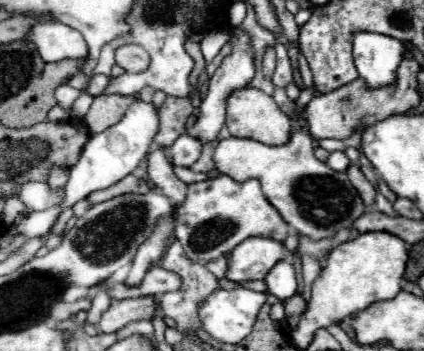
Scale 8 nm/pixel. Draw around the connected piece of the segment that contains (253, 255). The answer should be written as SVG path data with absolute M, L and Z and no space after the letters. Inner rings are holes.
M252 236L232 250L226 278L234 282L264 280L264 276L286 256L288 256L288 250L284 242Z

